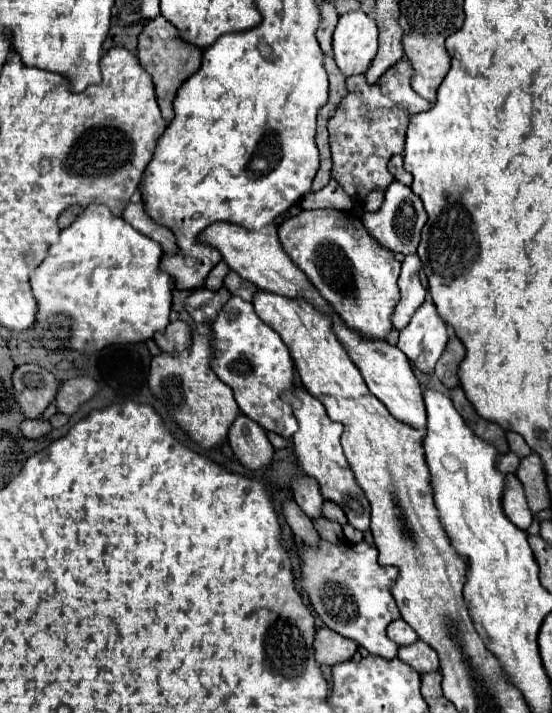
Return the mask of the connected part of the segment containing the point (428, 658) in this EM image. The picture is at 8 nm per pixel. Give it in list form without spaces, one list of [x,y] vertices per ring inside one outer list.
[[[416,641],[412,645],[400,647],[398,657],[404,663],[408,663],[414,671],[418,671],[420,675],[438,671],[438,653],[432,647],[428,647],[424,641]]]

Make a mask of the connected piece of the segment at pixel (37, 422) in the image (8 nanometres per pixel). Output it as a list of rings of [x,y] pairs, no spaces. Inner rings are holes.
[[[26,419],[22,423],[22,433],[28,437],[28,439],[38,439],[42,435],[46,435],[48,431],[52,429],[50,421],[46,419]]]

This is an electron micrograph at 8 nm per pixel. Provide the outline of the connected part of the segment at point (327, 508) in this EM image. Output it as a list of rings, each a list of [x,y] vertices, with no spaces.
[[[324,501],[324,505],[322,505],[322,515],[324,515],[326,519],[330,519],[330,521],[338,521],[340,525],[346,523],[344,511],[340,509],[340,505],[336,505],[336,503],[332,503],[332,501]]]

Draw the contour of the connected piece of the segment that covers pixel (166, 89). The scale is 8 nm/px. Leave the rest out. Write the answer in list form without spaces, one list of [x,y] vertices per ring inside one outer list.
[[[162,15],[148,21],[144,25],[144,31],[138,37],[138,61],[144,67],[144,71],[152,77],[154,85],[156,85],[156,101],[158,107],[162,111],[162,117],[166,121],[172,121],[174,117],[174,109],[172,109],[172,101],[176,97],[178,87],[200,69],[202,63],[202,51],[190,43],[184,43],[178,37],[178,31],[174,25],[170,25]]]

